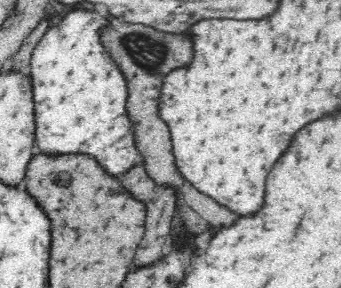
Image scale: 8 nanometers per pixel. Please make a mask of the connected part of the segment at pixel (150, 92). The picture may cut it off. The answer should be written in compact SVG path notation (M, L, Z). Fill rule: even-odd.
M115 16L107 18L109 22L103 22L97 28L101 44L111 54L111 58L117 62L121 72L127 78L129 86L129 98L127 98L127 120L131 125L131 136L135 142L136 153L140 155L141 164L146 174L160 189L172 190L171 196L175 197L175 205L185 230L193 234L209 233L213 238L217 233L229 227L227 224L209 223L198 211L191 208L186 201L185 180L180 176L176 166L176 159L170 140L170 132L167 125L160 120L159 101L164 78L177 69L185 69L194 61L194 40L185 34L161 30L155 26L145 24L133 24L123 22Z

